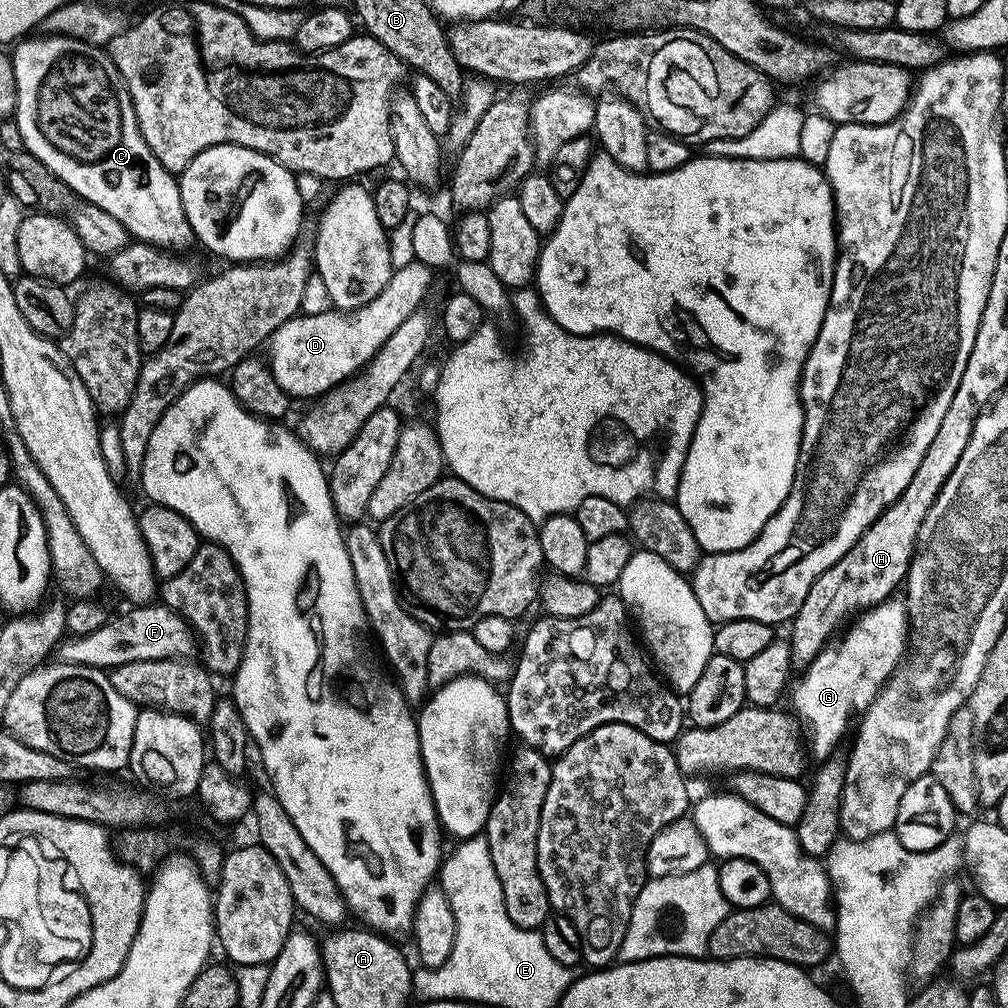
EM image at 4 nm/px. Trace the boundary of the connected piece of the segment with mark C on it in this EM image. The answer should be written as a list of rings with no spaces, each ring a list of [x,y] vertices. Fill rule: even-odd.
[[[32,34],[27,38],[21,39],[13,47],[17,48],[11,49],[10,52],[14,70],[14,82],[16,83],[16,111],[14,119],[21,134],[23,150],[29,152],[34,158],[38,158],[42,165],[46,166],[56,177],[61,179],[70,190],[76,192],[77,197],[81,201],[98,206],[102,210],[106,210],[106,214],[112,215],[113,218],[118,218],[118,222],[122,222],[122,226],[126,226],[129,237],[135,238],[142,244],[153,244],[155,248],[188,250],[184,248],[194,244],[194,237],[192,227],[186,218],[184,207],[182,206],[180,185],[177,177],[165,170],[162,162],[158,162],[158,158],[154,158],[150,146],[146,146],[146,138],[142,138],[142,130],[138,130],[138,118],[134,114],[134,106],[132,105],[130,94],[126,90],[126,82],[122,82],[122,74],[118,74],[118,66],[114,66],[114,62],[109,58],[107,51],[103,47],[87,44],[86,42],[78,42],[78,38],[70,38],[69,36],[36,35]]]

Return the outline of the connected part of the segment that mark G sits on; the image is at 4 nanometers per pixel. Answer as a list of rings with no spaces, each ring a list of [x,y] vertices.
[[[889,598],[861,611],[838,638],[824,645],[797,680],[795,677],[790,688],[791,711],[795,719],[802,722],[803,731],[804,728],[808,731],[817,761],[823,762],[837,751],[836,743],[847,734],[852,715],[867,712],[875,702],[881,688],[905,659],[909,640],[908,605],[903,599]]]

